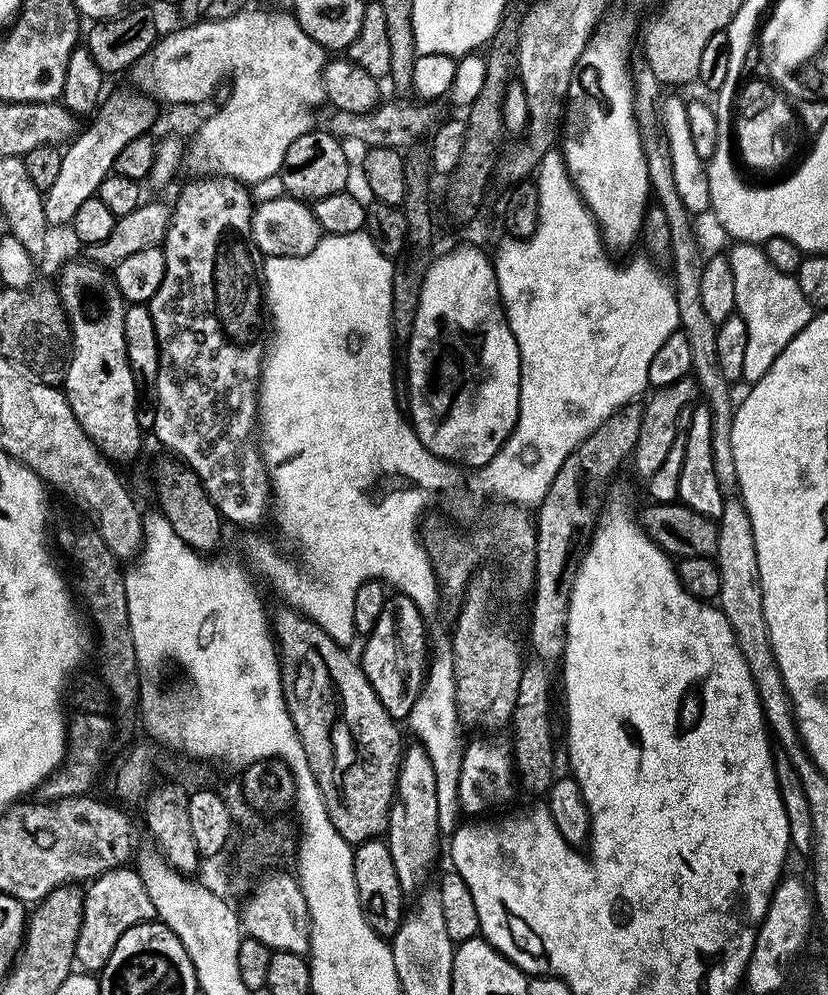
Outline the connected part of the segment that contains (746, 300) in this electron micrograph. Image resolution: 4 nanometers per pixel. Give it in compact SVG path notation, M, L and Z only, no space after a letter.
M735 243L728 252L734 272L734 292L737 315L747 323L747 342L742 378L753 384L761 380L778 355L812 320L812 303L802 293L795 275L778 270L766 258L759 245Z

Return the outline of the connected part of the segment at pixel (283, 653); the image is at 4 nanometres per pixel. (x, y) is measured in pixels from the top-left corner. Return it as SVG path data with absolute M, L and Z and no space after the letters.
M281 607L277 616L273 615L270 627L278 641L280 662L280 682L284 691L284 701L290 718L298 730L298 738L306 750L310 770L320 781L322 802L326 802L326 814L334 822L334 830L346 838L350 845L361 844L385 835L388 826L388 811L392 797L396 795L396 773L400 770L402 743L397 721L386 714L382 702L360 669L357 657L348 653L345 645L334 642L326 630L319 628L313 620L300 615L295 608Z

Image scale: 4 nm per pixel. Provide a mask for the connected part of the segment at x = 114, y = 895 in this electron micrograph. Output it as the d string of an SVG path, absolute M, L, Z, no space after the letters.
M130 866L112 868L96 877L85 889L82 926L76 939L74 958L85 971L97 973L109 961L118 938L130 926L153 919L152 903L145 893L144 883L135 869Z

